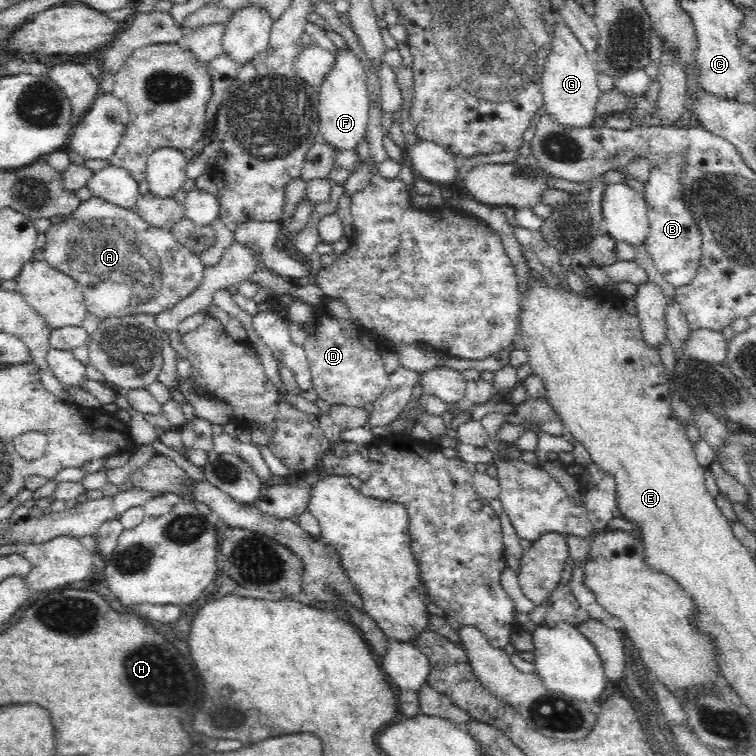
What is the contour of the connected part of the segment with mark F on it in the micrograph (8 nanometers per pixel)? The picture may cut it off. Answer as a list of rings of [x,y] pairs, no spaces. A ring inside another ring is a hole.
[[[346,47],[336,48],[338,54],[318,89],[319,130],[323,140],[337,152],[354,149],[367,136],[369,106],[365,70],[361,61]]]

